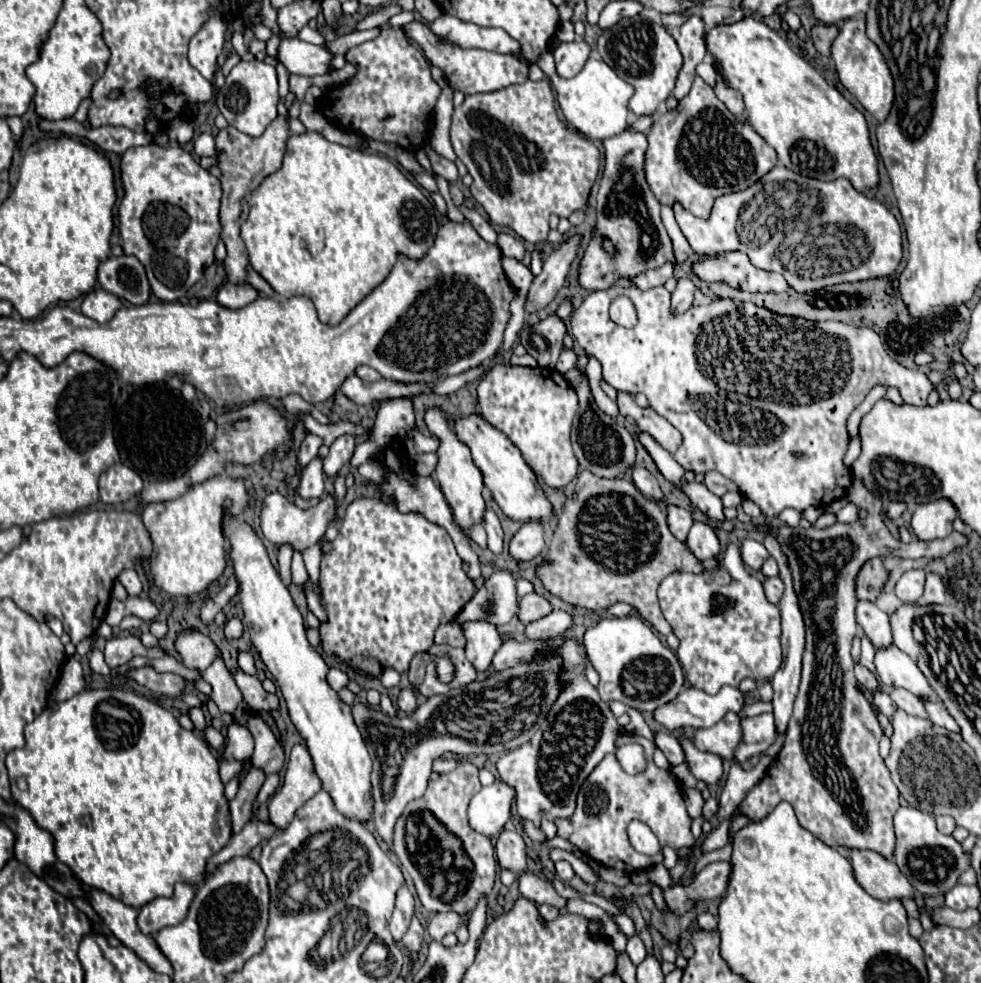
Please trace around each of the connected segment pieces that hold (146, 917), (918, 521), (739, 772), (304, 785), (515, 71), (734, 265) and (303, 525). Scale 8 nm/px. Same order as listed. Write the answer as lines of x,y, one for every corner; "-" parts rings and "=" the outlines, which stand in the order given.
176,883
172,897
158,897
148,905
140,907
138,925
144,933
156,935
168,925
182,923
188,915
190,903
198,891
200,883
=
948,499
930,501
916,507
912,515
912,531
922,541
942,539
952,533
954,519
956,519
956,509
=
762,755
760,763
752,771
744,771
738,763
734,763
730,767
728,781
726,781
726,785
724,785
722,793
720,793
720,799
718,799
718,813
716,813
716,817
718,817
720,823
726,821
734,813
736,805
744,799
744,795
764,777
766,767
770,765
770,761
772,761
770,757
=
294,745
290,753
290,761
286,765
284,783
274,793
268,805
270,823
278,831
284,831
288,823
294,819
294,813
320,789
322,789
322,783
314,771
308,749
304,745
=
418,21
404,25
404,31
414,43
418,43
422,47
426,59
432,65
442,69
442,73
448,79
448,85
454,91
462,91
464,95
498,91
498,89
504,89
514,83
524,83
528,79
528,65
524,65
522,61
518,61
512,55
502,55
502,53
494,53
494,51
486,51
486,49
460,49
460,47
440,43
436,39
436,35
432,35
428,25
418,23
=
742,251
708,255
692,263
692,271
706,283
722,281
728,287
750,293
784,293
788,289
788,283
780,273
754,267
=
270,493
264,499
264,509
262,509
262,515
260,515
262,531
264,531
268,541
272,541
272,543
292,543
294,549
300,549
300,551
304,551
306,547
312,547
314,543
320,541
320,537
324,535
324,531
328,527
328,521
332,517
336,517
336,501
334,501
332,495
322,497
322,501
318,501
318,505
314,505
308,511
302,511
296,505
288,503
280,493

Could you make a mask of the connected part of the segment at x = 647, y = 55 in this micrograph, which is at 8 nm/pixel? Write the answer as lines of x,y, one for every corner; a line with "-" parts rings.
642,15
632,19
622,19
608,31
602,31
598,39
600,57
616,71
618,77
628,81
634,87
634,95
630,99
630,109
634,115
652,115
658,111
660,103
672,93
676,83
676,75
682,67
682,53
674,41
674,37
666,31
664,25
646,21

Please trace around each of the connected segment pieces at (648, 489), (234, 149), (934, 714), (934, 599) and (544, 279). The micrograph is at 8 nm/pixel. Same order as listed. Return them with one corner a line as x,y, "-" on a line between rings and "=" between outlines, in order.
634,467
634,469
632,469
632,477
634,477
634,485
636,485
644,495
648,495
648,497
654,499
654,501
662,501
662,499
664,499
662,491
660,491
660,485
658,485
656,477
654,477
650,471
646,471
644,467
=
284,117
274,119
266,131
260,137
246,139
244,133
240,133
236,127
226,127
216,135
216,165
222,171
220,183
222,183
222,205
220,205
220,223
222,223
222,241
226,243
228,255
224,259
224,267
228,273
228,281
242,283
246,279
246,265
248,265
248,253
244,247
244,241
240,237
240,227
248,219
248,199
252,191
274,171
280,169
284,151
286,151
286,139
288,139
288,121
=
924,703
924,705
928,707
928,713
930,713
930,719
932,719
934,725
944,727
944,729
948,729
952,733
960,733
958,723
950,717
950,713
946,711
944,705
940,705
940,703
=
926,573
926,587
924,587
924,595
918,599
920,605
932,605
932,603
948,603
948,595
946,589
940,581
938,575
934,573
=
572,233
572,235
568,235
566,241
562,241
544,259
542,273
534,277
530,291
528,291
528,299
526,299
526,311
528,313
534,313
534,311
546,307
556,297
556,293
564,285
564,279
570,271
572,261
578,257
580,245
582,245
582,235

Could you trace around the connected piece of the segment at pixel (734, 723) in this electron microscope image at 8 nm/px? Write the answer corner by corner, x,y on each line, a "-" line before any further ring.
728,713
720,723
712,725
710,729
698,731
694,737
694,743
698,749
714,753
722,759
732,761
734,751
742,741
742,727
736,713

